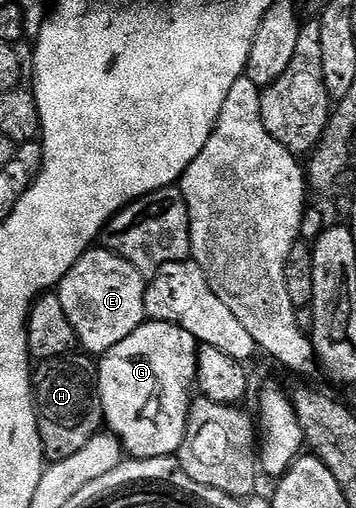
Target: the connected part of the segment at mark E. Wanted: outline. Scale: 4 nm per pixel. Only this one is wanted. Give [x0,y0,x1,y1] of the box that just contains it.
[58,248,147,356]

